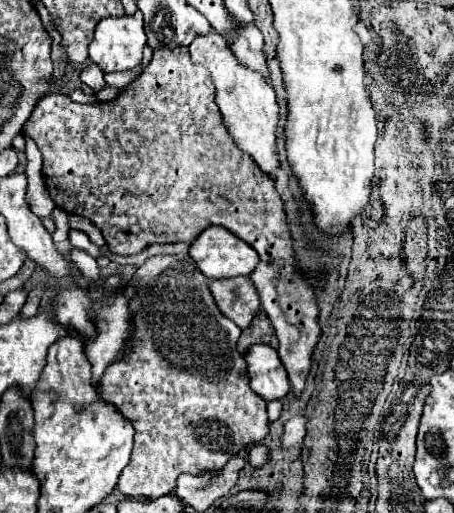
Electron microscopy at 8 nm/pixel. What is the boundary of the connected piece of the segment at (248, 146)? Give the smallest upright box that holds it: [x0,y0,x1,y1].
[188,32,280,180]

